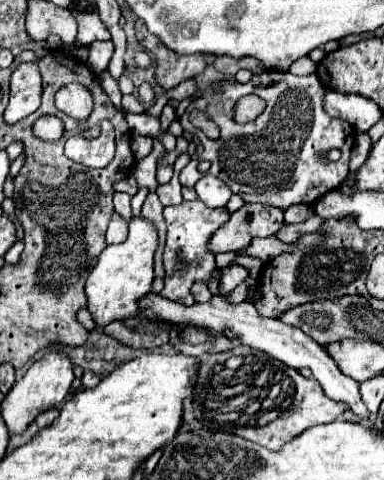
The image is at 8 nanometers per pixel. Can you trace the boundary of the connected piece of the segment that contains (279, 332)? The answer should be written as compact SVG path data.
M150 292L150 296L142 296L142 300L138 300L138 308L140 310L150 310L158 318L164 318L164 320L168 320L172 324L192 324L192 326L198 324L198 326L212 328L216 334L222 334L222 332L230 330L242 346L252 346L256 350L262 350L262 352L270 354L272 358L276 358L276 360L280 360L280 362L284 362L284 364L288 364L290 368L296 368L296 370L308 366L312 370L312 376L324 388L326 396L330 396L332 400L346 402L348 408L352 412L356 412L358 416L368 416L368 410L366 410L366 406L362 404L362 398L360 398L360 384L356 380L350 380L346 374L342 374L338 370L338 366L334 364L334 360L330 358L330 354L326 352L324 346L318 346L314 340L310 340L296 326L282 324L276 318L258 316L258 310L254 308L252 302L242 302L238 306L232 306L222 296L214 294L212 300L206 302L206 304L184 306L184 304L174 302L174 300L164 300L160 294L152 294Z

